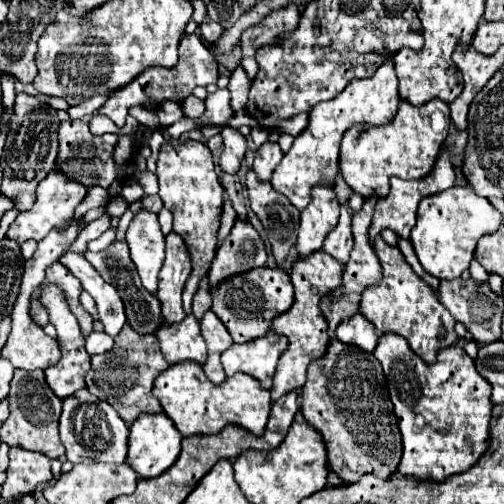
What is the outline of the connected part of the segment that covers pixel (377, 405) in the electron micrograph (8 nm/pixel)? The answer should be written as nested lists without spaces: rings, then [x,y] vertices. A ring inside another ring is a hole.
[[[331,339],[327,353],[319,359],[313,359],[309,365],[307,383],[303,387],[303,397],[301,397],[301,413],[305,421],[323,435],[329,455],[329,467],[345,483],[355,483],[365,473],[373,473],[379,479],[387,479],[395,471],[395,465],[399,465],[399,457],[403,449],[401,433],[397,427],[397,417],[393,413],[393,405],[387,393],[381,365],[373,357],[373,353],[367,353],[355,345],[341,343],[339,339]]]

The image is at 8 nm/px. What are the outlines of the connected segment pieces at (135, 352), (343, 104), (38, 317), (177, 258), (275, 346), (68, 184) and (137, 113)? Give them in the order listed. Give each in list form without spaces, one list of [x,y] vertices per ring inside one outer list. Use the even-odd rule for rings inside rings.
[[[125,325],[119,333],[119,337],[115,339],[115,345],[109,353],[105,355],[91,355],[91,369],[85,377],[87,381],[87,389],[97,395],[99,399],[111,403],[115,407],[115,411],[125,419],[127,425],[131,425],[139,413],[159,413],[161,405],[159,401],[151,395],[153,389],[153,381],[155,377],[167,369],[167,361],[163,359],[161,351],[159,351],[159,343],[157,337],[153,335],[139,335],[131,325]],[[109,355],[119,355],[121,361],[115,365],[115,369],[109,367],[107,359]],[[131,367],[131,373],[129,373]],[[107,371],[115,371],[115,373],[107,373]]]
[[[385,57],[385,61],[375,71],[375,77],[369,79],[353,79],[335,99],[321,101],[309,111],[309,125],[295,137],[291,149],[283,155],[281,163],[277,165],[271,185],[275,191],[287,195],[287,199],[297,207],[305,209],[309,203],[309,191],[313,185],[317,185],[321,179],[327,179],[329,183],[335,181],[337,175],[337,161],[339,161],[339,141],[343,133],[359,123],[371,123],[381,125],[387,123],[399,105],[399,93],[397,93],[397,75],[393,57]]]
[[[41,288],[33,292],[31,298],[31,317],[35,319],[35,323],[39,323],[41,327],[47,325],[47,309],[40,303]]]
[[[171,231],[167,235],[167,257],[163,269],[159,271],[159,291],[157,291],[163,321],[179,323],[185,319],[181,293],[189,275],[191,275],[191,251],[187,249],[185,241],[175,231]]]
[[[269,329],[263,337],[247,343],[233,343],[221,355],[221,363],[227,375],[237,371],[255,377],[263,389],[271,389],[273,373],[281,353],[287,349],[287,337]]]
[[[55,165],[53,171],[39,183],[37,187],[37,201],[29,211],[23,211],[17,215],[17,219],[11,223],[7,237],[15,239],[15,241],[27,241],[27,239],[35,239],[41,241],[51,229],[63,229],[63,225],[67,225],[67,221],[73,217],[75,207],[85,199],[87,195],[87,187],[75,179],[69,179],[67,175],[63,175],[63,171]]]
[[[135,105],[130,107],[129,114],[137,118],[139,124],[149,126],[153,132],[157,131],[160,127],[157,114],[145,109],[142,105]]]

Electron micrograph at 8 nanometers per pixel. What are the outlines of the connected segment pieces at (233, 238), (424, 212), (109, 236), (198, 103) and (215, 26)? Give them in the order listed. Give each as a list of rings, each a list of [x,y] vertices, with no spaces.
[[[237,219],[229,237],[217,249],[209,269],[209,285],[217,285],[231,273],[243,273],[247,269],[263,267],[267,263],[267,251],[261,235],[249,221]]]
[[[469,185],[449,187],[443,193],[423,197],[417,211],[417,223],[411,231],[411,245],[423,265],[423,269],[437,279],[455,279],[469,267],[475,245],[481,235],[499,227],[499,211]]]
[[[109,228],[99,236],[99,239],[95,239],[95,241],[91,241],[91,243],[87,245],[89,251],[101,251],[101,249],[106,249],[116,239],[116,233],[116,228]]]
[[[190,95],[182,102],[182,109],[185,116],[197,118],[205,111],[204,101],[194,95]]]
[[[205,15],[205,21],[199,25],[199,33],[203,35],[205,41],[209,43],[215,43],[217,37],[223,33],[223,27],[217,23],[217,21],[211,21],[209,15]]]

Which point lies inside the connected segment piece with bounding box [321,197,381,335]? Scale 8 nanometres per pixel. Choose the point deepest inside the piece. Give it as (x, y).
(362, 269)

